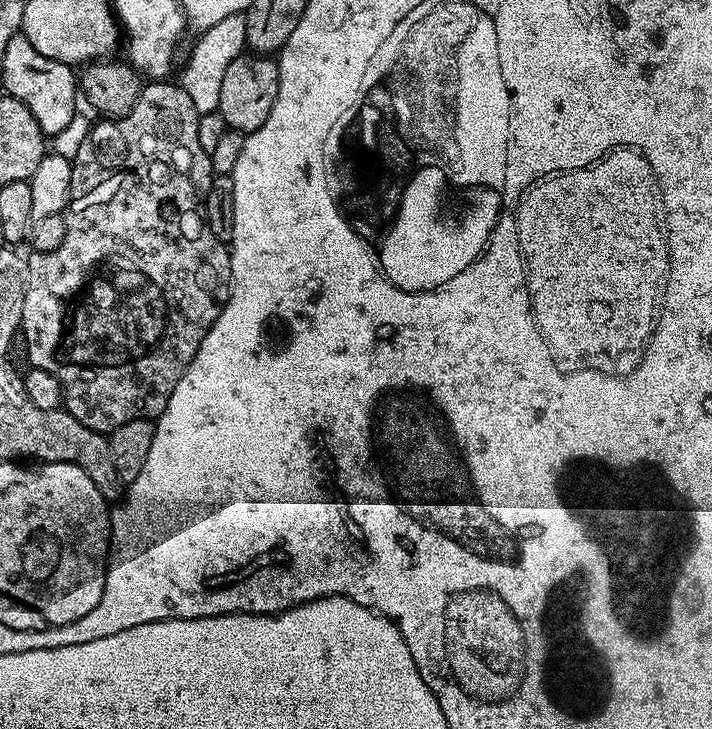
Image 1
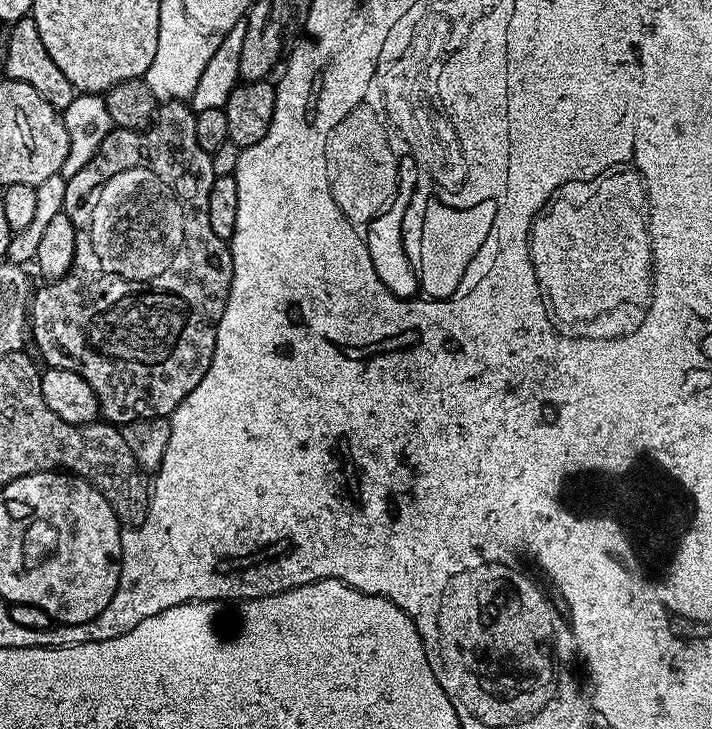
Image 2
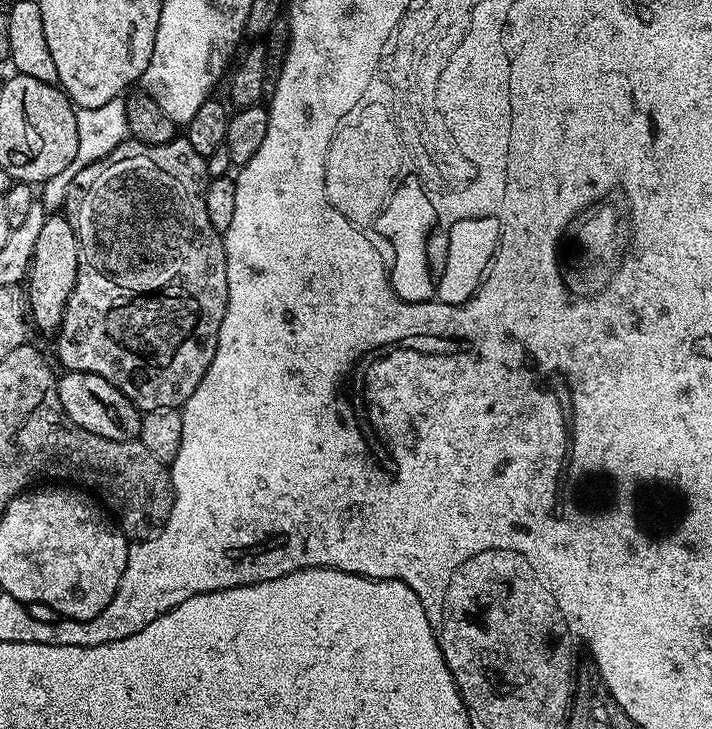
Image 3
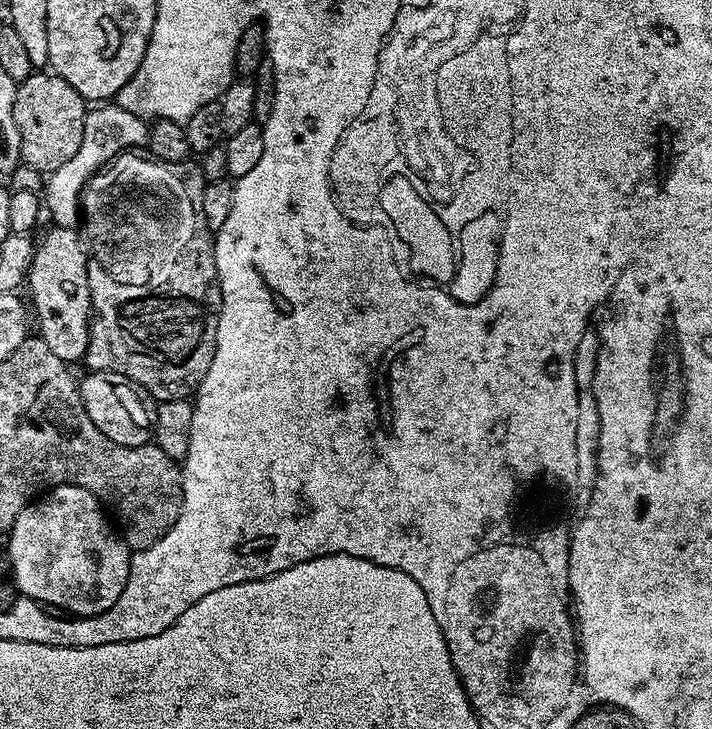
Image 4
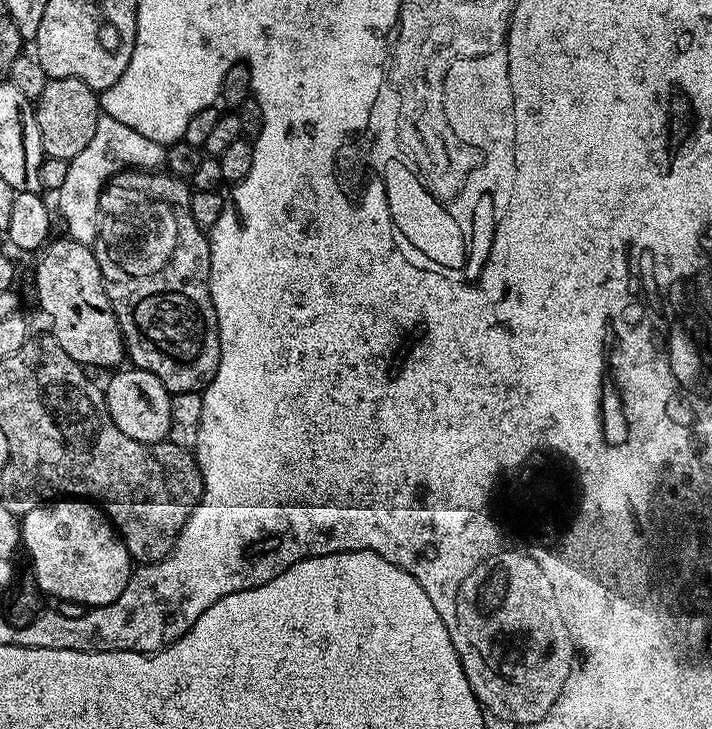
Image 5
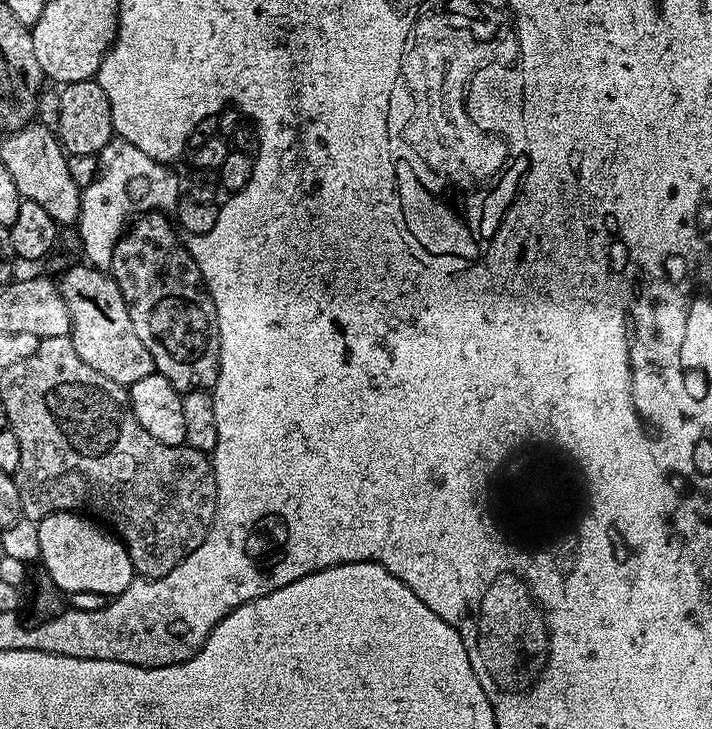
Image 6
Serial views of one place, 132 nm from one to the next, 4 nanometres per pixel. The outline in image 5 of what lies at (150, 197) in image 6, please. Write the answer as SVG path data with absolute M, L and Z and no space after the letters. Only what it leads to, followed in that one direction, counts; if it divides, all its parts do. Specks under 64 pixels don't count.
M102 114L94 130L94 137L90 138L89 145L76 154L68 163L66 179L56 190L59 217L67 224L69 239L80 244L93 245L99 232L100 195L103 188L118 173L126 167L128 170L143 170L150 172L159 168L167 161L167 149L150 138L115 121L109 115Z

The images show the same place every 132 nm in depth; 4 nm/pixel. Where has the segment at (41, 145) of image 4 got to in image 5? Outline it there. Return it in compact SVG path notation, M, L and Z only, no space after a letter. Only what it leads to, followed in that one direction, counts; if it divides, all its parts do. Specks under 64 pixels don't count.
M78 78L49 79L42 96L34 102L34 107L45 157L66 161L74 159L89 145L102 115L97 93Z

